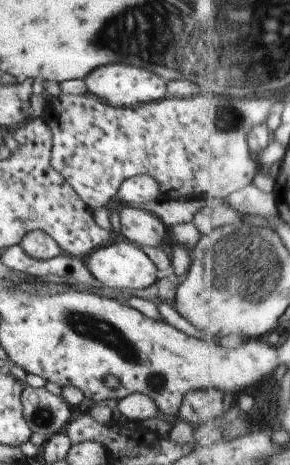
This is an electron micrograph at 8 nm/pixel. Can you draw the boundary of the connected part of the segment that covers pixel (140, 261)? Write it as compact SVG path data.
M120 240L108 246L97 248L85 259L88 273L93 280L98 280L103 288L108 288L110 293L114 290L140 291L160 281L158 268L154 266L153 260L134 242Z

